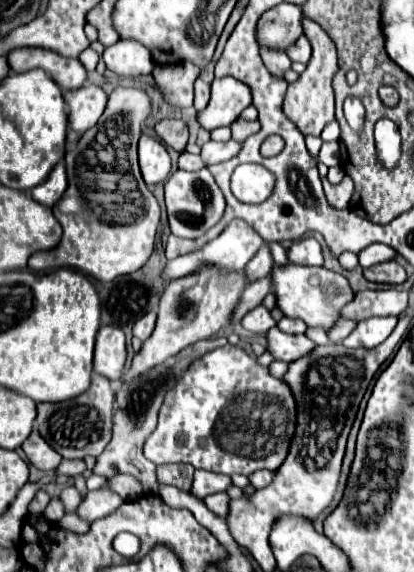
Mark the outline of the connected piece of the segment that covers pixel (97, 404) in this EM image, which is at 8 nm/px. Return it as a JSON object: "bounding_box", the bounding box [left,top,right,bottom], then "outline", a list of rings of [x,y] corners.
{"bounding_box":[37,373,115,459],"outline":[[[93,373],[91,387],[83,395],[61,403],[37,405],[39,433],[63,459],[83,459],[87,455],[101,455],[107,443],[111,441],[113,401],[115,393],[111,389],[111,381],[99,373]]]}

